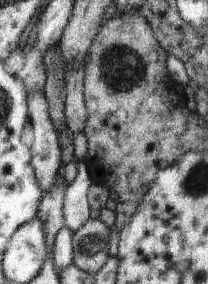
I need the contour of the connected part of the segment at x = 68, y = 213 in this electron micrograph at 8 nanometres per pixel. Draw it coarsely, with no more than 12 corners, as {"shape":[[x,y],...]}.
{"shape":[[87,165],[76,178],[63,199],[65,226],[73,233],[89,218],[86,193],[92,184]]}

